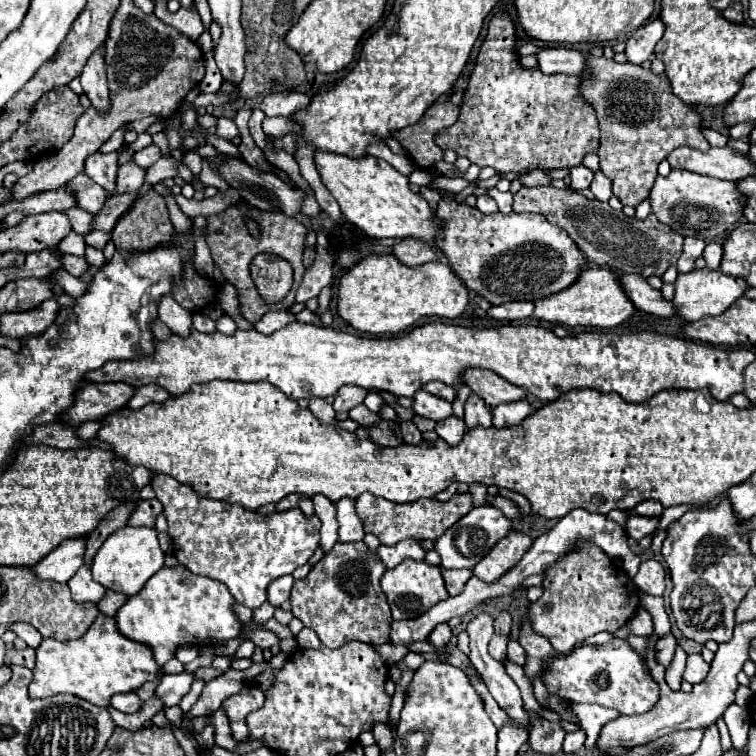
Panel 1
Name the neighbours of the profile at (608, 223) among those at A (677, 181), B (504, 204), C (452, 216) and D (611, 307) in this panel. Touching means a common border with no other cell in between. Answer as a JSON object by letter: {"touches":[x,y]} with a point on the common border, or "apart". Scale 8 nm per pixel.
{"A":{"touches":[667,224]},"B":{"touches":[512,203]},"C":{"touches":[559,227]},"D":{"touches":[601,265]}}

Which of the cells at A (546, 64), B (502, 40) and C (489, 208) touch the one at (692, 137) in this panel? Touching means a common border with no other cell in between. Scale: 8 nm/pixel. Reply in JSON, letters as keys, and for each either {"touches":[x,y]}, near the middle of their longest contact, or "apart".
{"A":{"touches":[586,66]},"B":{"touches":[593,111]},"C":"apart"}

